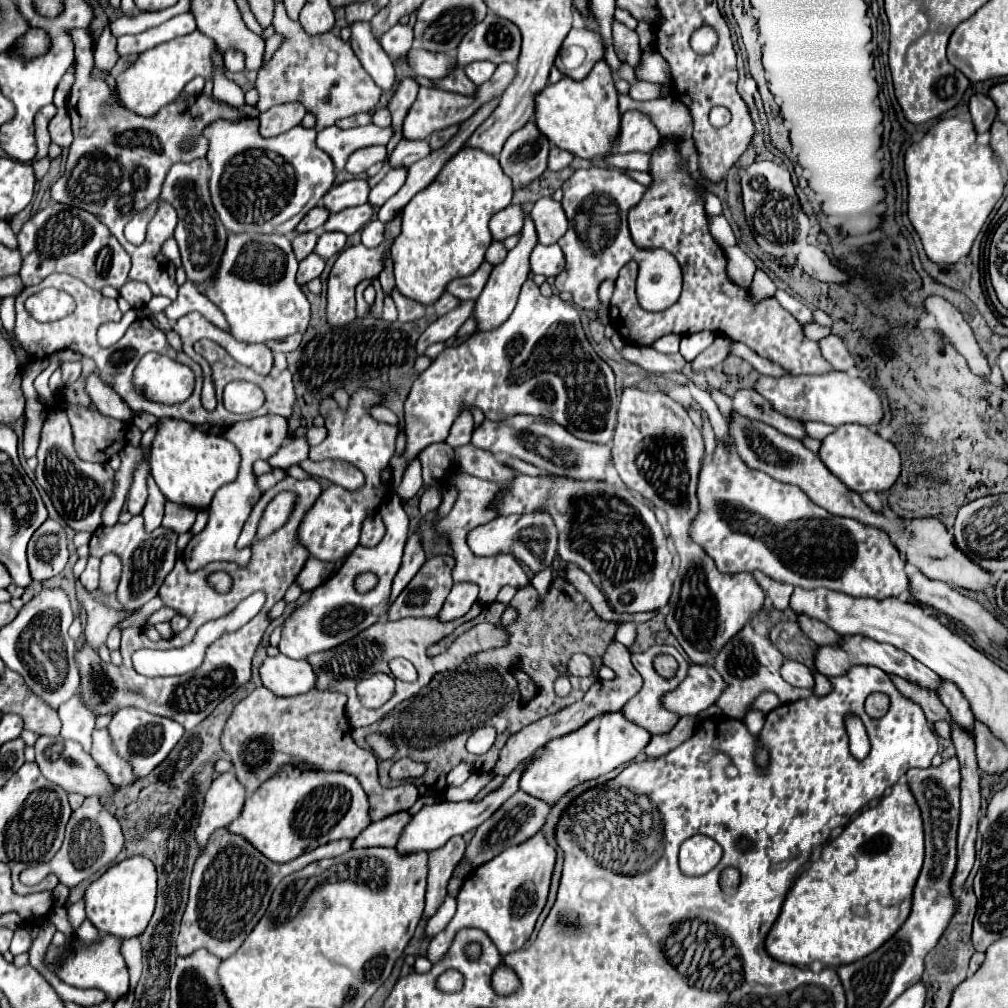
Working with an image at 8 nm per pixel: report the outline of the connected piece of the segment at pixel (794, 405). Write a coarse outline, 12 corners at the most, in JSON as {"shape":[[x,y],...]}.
{"shape":[[842,371],[768,377],[776,411],[828,425],[878,425],[882,399]]}

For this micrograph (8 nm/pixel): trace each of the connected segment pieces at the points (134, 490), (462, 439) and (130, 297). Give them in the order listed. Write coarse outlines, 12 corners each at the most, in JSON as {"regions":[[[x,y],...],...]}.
{"regions":[[[148,455],[136,465],[128,511],[140,515],[146,503]],[[470,409],[456,417],[448,445],[452,449],[470,443],[474,419]],[[128,281],[120,295],[140,309],[152,299],[148,285]]]}

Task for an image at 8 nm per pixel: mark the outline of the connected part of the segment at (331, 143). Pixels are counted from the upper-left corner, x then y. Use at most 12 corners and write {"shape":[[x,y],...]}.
{"shape":[[374,123],[354,129],[326,127],[316,145],[336,171],[362,147],[386,145],[392,129]]}

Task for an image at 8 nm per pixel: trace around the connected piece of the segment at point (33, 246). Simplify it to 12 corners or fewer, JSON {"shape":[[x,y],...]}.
{"shape":[[54,203],[18,233],[26,287],[68,273],[120,289],[130,255],[92,213]]}

